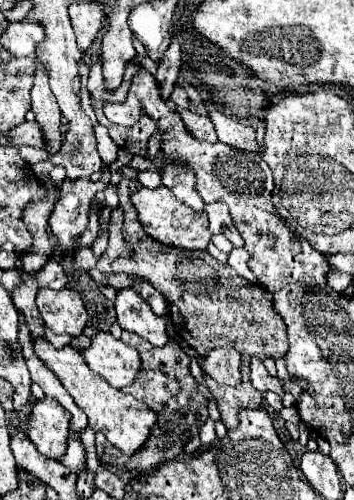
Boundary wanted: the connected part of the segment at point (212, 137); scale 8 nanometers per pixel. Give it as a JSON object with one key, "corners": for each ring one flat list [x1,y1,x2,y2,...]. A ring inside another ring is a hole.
{"corners":[[180,110,182,114,182,120,186,124,186,128,192,132,192,136,196,136,198,140,206,140,206,142,216,142,218,136,216,136,216,130,214,130,214,124,208,116,200,116,192,110]]}

